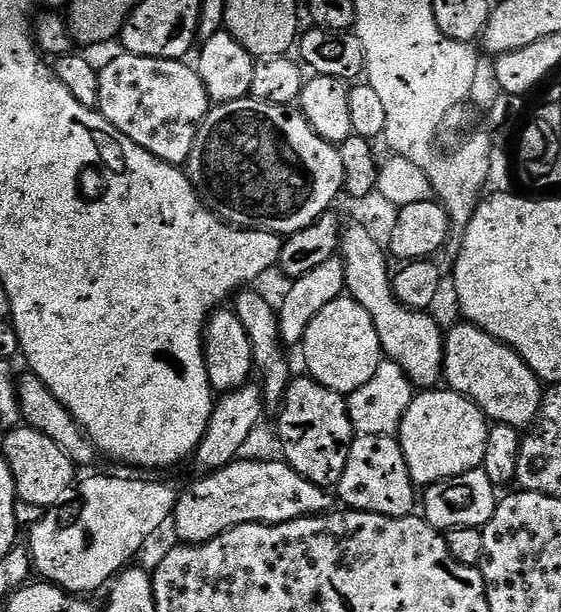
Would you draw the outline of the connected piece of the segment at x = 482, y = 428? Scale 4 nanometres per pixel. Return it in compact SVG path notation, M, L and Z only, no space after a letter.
M430 387L414 396L396 436L404 451L404 463L408 463L410 478L414 480L415 486L425 487L435 485L437 481L447 481L456 475L464 475L473 469L480 469L484 451L488 447L489 434L490 425L486 414L469 399L452 392L449 387Z

